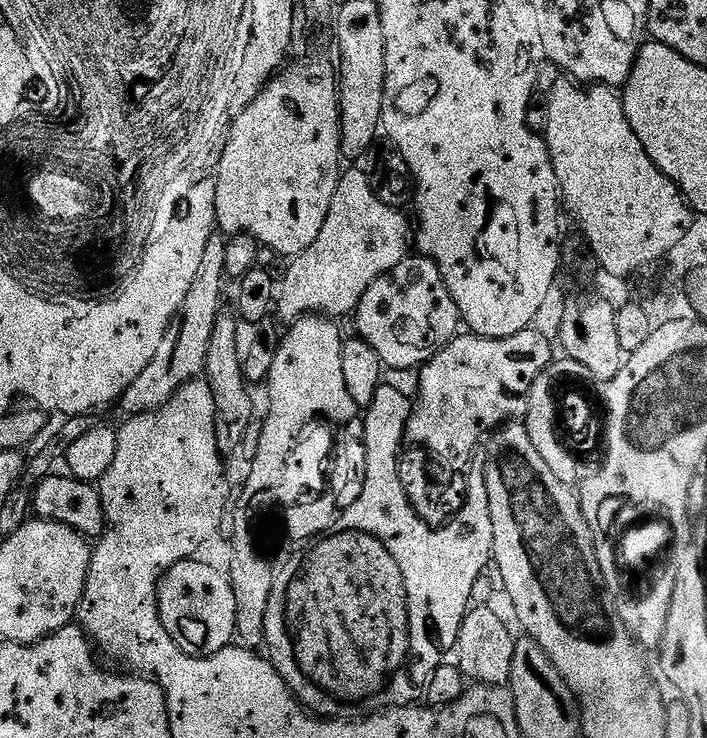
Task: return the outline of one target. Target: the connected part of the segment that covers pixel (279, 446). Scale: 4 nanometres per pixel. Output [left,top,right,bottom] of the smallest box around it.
[242,314,358,494]

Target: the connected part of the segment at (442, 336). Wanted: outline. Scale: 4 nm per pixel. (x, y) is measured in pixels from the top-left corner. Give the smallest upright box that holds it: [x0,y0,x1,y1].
[354,254,462,368]

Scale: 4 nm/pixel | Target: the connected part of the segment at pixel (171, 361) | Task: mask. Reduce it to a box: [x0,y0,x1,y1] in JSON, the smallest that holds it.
[120,228,227,415]

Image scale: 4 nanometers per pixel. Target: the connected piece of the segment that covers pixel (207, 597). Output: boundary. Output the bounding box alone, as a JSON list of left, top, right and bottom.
[160,558,236,656]

